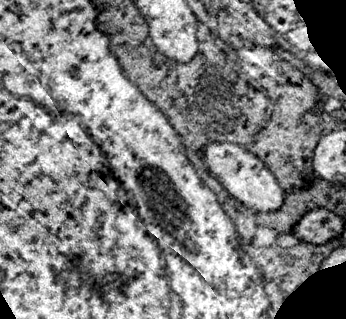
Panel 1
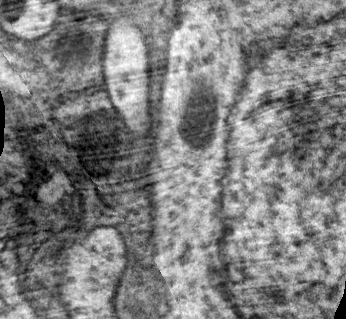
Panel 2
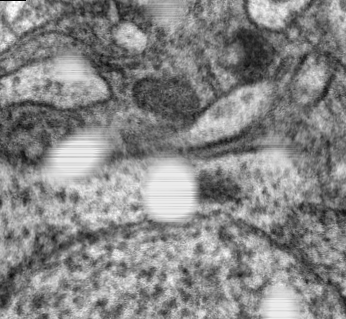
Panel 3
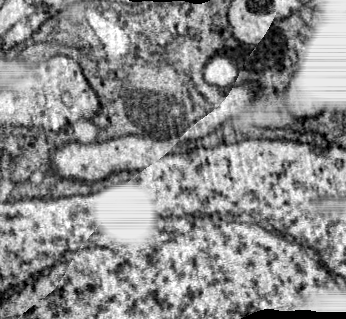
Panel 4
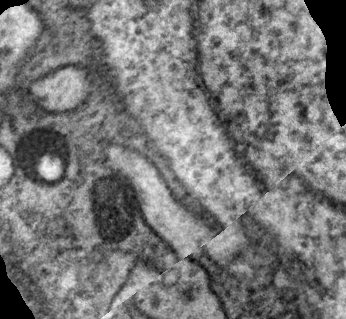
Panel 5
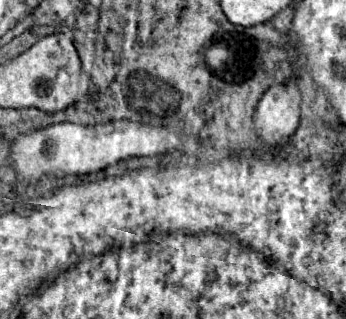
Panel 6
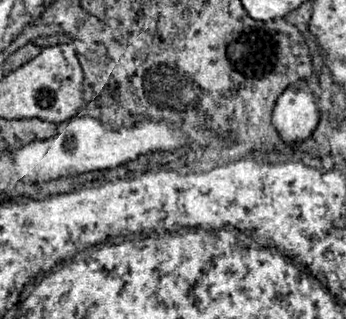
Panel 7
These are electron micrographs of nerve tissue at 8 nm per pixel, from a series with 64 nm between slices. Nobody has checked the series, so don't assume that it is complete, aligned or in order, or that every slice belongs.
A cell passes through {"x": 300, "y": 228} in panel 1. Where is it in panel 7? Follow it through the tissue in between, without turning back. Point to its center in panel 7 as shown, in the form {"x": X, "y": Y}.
{"x": 295, "y": 119}

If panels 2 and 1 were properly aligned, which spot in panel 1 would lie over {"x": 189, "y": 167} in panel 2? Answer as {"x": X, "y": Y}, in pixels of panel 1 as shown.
{"x": 134, "y": 144}

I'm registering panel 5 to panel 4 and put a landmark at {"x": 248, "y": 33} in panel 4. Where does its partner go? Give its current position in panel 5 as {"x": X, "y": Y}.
{"x": 2, "y": 162}

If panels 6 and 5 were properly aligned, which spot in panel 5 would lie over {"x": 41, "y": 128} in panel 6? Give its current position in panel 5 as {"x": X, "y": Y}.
{"x": 223, "y": 272}

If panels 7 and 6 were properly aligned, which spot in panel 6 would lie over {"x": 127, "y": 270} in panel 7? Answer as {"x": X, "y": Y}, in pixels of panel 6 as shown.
{"x": 130, "y": 281}

